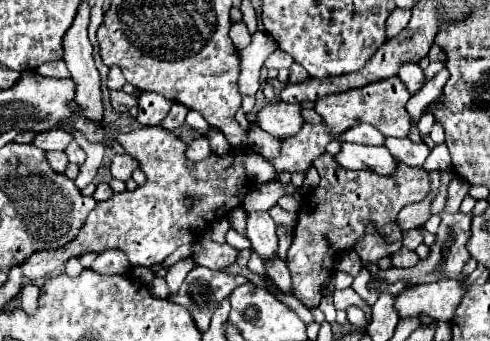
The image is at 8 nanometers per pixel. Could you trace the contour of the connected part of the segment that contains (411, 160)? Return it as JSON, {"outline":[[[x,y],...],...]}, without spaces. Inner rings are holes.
{"outline":[[[386,138],[386,148],[390,150],[390,154],[398,160],[398,162],[404,162],[406,166],[422,166],[424,160],[428,158],[430,150],[426,144],[418,144],[418,142],[412,142],[410,138],[404,138],[404,140],[396,140],[396,138]]]}

